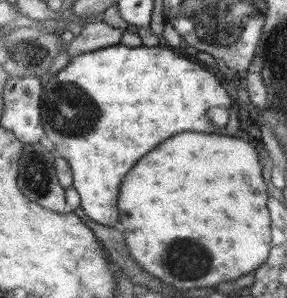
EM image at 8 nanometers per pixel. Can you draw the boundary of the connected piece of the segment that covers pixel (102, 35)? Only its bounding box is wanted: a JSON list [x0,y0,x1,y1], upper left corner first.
[66,21,124,58]

